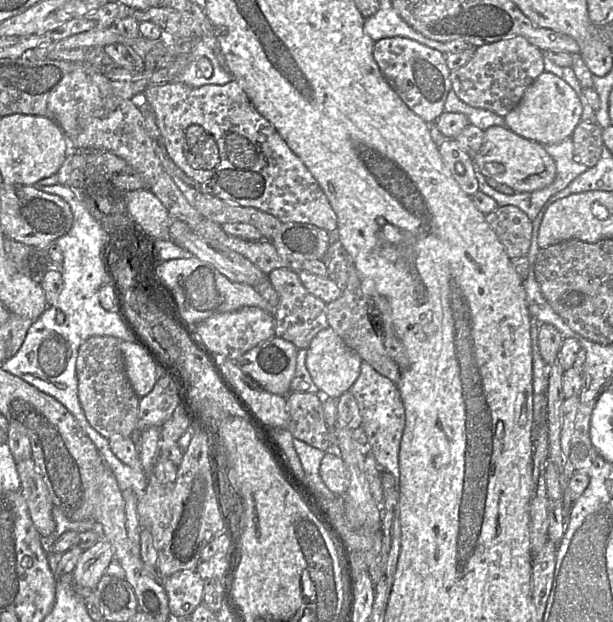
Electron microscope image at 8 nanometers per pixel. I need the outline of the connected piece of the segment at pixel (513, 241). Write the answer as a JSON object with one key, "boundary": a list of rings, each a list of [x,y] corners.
{"boundary":[[[502,206],[486,215],[486,221],[504,246],[508,257],[526,256],[531,246],[532,220],[516,206]]]}

